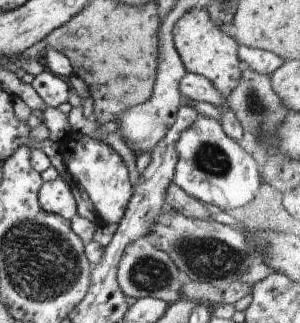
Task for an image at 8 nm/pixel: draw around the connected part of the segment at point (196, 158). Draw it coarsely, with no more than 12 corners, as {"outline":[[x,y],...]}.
{"outline":[[217,120],[177,138],[172,182],[216,210],[262,183],[257,161]]}

